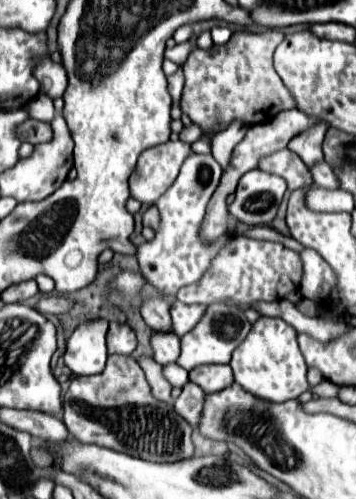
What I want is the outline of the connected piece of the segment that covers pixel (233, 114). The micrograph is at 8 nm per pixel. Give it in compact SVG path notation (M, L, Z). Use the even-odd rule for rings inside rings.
M240 30L234 32L222 46L214 44L208 50L192 50L182 66L186 84L180 98L180 110L202 128L204 136L212 136L216 130L228 128L228 124L234 120L254 126L268 122L268 118L282 110L296 108L294 96L272 66L272 54L282 38L284 34L280 30Z

